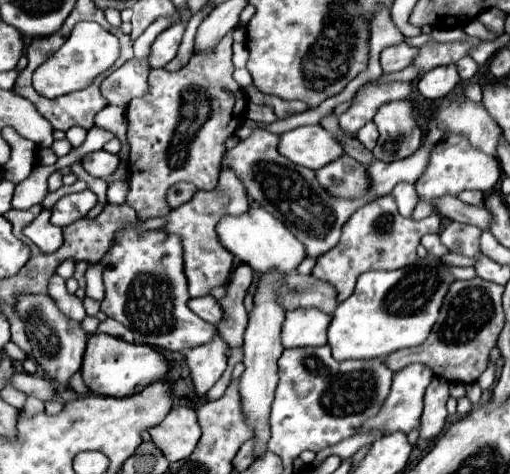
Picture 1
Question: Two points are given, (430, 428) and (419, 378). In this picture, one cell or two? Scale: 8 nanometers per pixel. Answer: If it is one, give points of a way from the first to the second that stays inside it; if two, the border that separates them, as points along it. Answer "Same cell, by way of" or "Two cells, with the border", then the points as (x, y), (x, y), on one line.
Two cells, with the border (418, 430), (418, 428), (420, 427), (420, 418), (424, 407), (424, 394), (427, 390), (427, 387), (433, 382), (434, 376)

